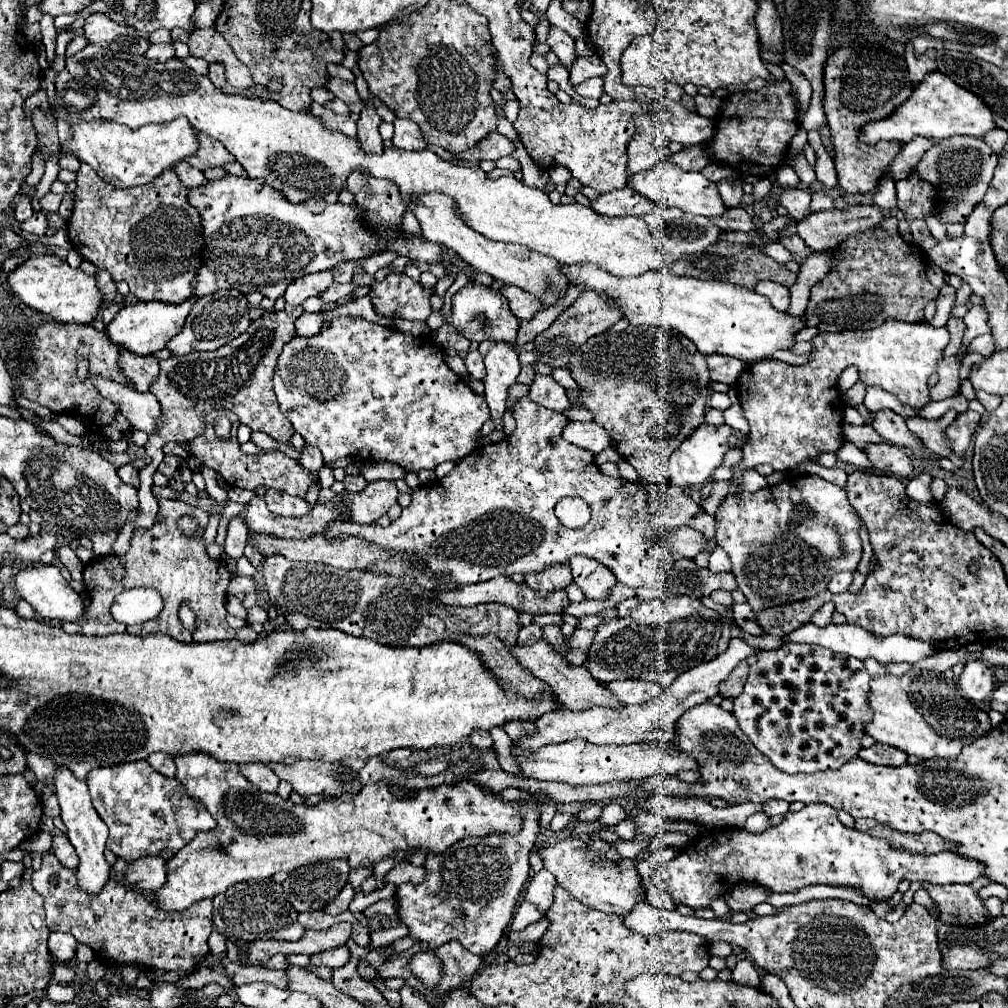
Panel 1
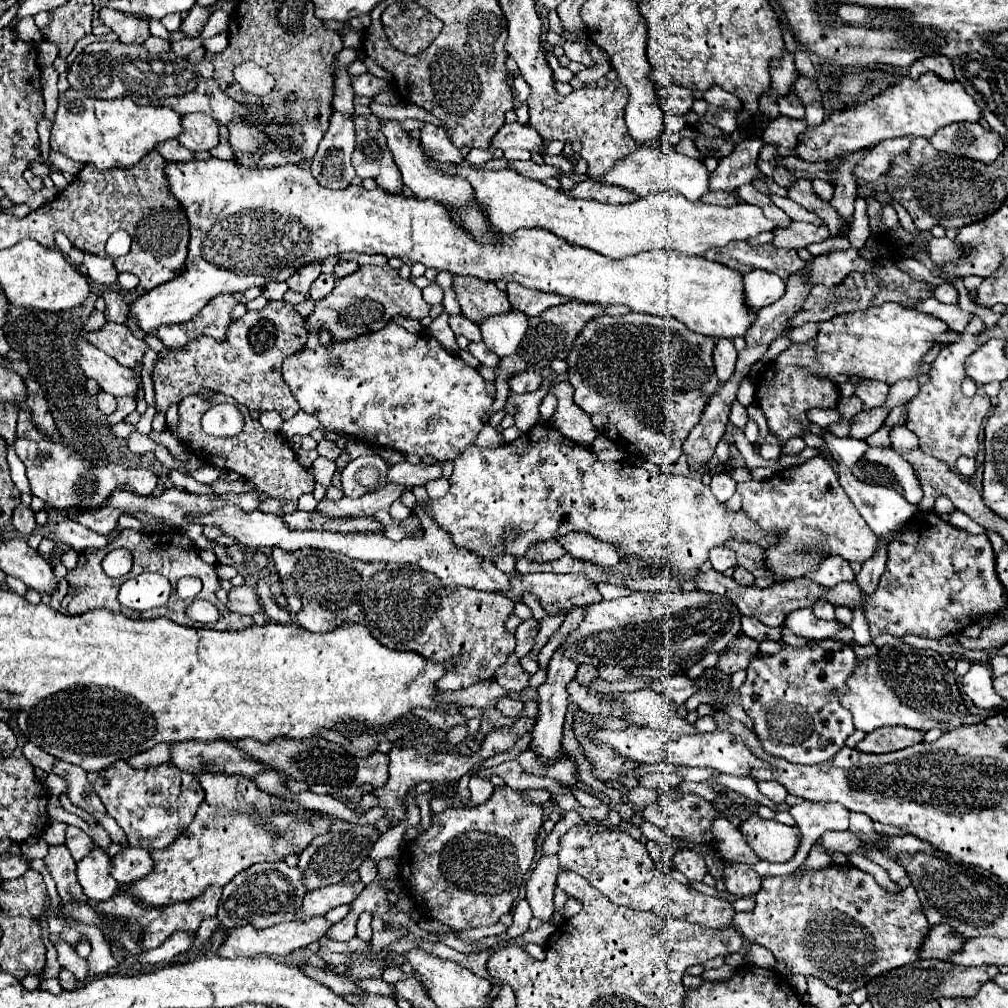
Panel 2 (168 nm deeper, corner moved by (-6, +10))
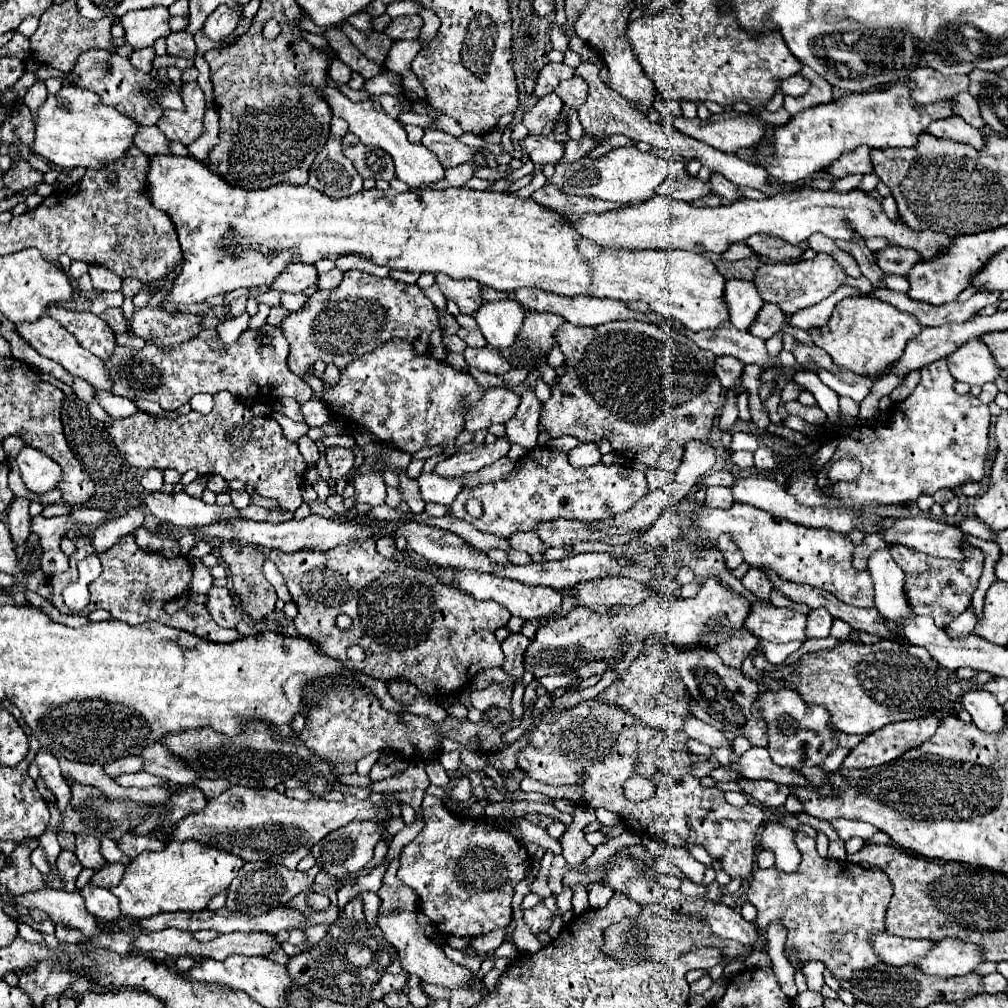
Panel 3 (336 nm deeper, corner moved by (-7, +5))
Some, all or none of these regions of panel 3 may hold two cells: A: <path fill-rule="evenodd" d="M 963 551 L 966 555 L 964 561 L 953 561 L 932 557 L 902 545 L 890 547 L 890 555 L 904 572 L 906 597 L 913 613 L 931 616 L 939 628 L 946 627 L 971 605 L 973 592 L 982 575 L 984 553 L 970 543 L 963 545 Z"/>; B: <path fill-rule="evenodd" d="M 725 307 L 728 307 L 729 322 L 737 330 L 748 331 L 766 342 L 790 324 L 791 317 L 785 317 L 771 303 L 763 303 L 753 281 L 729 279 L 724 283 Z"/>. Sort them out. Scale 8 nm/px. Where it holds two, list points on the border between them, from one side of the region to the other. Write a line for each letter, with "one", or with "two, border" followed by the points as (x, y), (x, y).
A: one
B: two, border (763, 303), (747, 327), (747, 330)

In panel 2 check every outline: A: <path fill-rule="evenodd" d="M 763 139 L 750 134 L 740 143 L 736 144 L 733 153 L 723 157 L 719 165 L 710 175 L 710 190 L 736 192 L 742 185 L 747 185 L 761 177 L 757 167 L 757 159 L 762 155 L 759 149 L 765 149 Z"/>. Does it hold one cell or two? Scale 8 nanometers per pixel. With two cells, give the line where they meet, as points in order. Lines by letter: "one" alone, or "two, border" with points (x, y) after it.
A: one

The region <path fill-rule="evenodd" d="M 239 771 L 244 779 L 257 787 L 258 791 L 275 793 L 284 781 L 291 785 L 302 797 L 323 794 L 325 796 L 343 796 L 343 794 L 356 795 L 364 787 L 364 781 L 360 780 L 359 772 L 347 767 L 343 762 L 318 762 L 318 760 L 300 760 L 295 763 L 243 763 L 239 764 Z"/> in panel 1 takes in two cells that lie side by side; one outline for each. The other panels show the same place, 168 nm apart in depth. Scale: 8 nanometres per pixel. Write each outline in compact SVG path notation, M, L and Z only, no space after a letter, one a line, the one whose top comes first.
M300 760L295 763L266 763L281 784L287 781L293 791L302 797L323 794L325 796L356 795L364 787L359 772L343 762L318 762Z
M264 763L239 764L239 771L242 778L248 779L258 791L275 793L282 785L277 775Z

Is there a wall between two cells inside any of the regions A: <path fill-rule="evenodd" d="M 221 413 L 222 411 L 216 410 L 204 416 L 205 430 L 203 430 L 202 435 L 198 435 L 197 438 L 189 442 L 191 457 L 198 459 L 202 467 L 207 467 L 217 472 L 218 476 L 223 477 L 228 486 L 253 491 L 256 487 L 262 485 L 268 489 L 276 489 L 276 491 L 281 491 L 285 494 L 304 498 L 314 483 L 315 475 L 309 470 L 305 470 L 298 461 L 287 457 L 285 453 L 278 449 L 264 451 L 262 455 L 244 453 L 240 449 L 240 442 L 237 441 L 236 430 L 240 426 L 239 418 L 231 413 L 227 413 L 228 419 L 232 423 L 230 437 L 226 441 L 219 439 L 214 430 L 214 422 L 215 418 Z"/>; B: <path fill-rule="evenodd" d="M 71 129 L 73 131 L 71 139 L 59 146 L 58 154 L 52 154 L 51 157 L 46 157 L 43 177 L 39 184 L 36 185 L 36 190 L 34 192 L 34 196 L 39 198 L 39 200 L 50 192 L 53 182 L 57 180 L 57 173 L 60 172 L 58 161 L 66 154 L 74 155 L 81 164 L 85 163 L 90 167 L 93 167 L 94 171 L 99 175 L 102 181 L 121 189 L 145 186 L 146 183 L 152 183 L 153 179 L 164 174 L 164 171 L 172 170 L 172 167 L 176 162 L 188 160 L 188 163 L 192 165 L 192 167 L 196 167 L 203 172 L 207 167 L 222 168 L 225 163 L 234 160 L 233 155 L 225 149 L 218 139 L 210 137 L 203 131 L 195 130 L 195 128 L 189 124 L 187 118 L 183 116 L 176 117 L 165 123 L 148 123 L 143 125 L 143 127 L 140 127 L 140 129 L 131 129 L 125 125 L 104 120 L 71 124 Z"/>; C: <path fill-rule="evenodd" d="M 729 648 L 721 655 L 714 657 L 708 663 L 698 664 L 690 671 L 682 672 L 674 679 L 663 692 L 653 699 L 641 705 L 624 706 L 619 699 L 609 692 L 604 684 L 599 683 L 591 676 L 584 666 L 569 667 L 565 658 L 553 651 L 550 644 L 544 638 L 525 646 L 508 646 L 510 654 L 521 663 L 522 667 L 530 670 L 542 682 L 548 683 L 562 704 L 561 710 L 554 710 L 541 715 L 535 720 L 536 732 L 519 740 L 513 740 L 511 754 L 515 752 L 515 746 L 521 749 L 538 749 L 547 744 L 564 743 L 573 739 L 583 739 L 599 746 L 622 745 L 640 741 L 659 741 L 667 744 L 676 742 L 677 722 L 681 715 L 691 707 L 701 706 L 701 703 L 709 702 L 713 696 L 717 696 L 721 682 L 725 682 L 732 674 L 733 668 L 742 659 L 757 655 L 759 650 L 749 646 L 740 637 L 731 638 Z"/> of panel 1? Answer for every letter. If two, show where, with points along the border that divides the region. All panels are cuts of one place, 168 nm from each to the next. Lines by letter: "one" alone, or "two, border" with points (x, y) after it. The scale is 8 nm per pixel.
A: one
B: two, border (196, 130), (196, 151), (187, 159)
C: two, border (624, 706), (609, 708), (597, 705), (578, 711), (573, 711), (566, 707), (562, 708)

